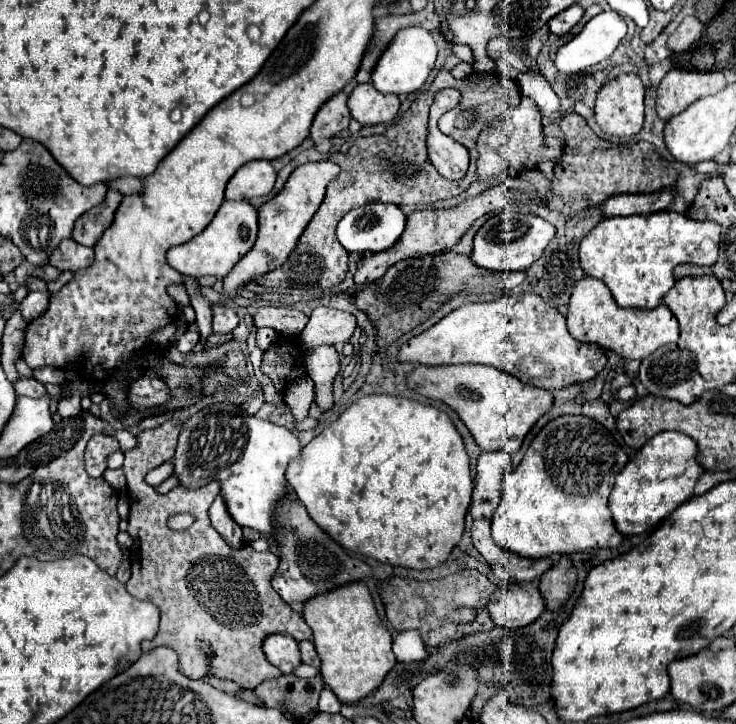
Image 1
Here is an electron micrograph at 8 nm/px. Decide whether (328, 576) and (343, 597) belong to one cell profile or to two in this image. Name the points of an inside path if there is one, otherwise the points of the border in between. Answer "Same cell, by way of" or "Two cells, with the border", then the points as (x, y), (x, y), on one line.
Two cells, with the border (304, 605), (315, 599), (315, 596), (335, 591), (335, 588), (344, 587), (348, 583), (365, 582)

